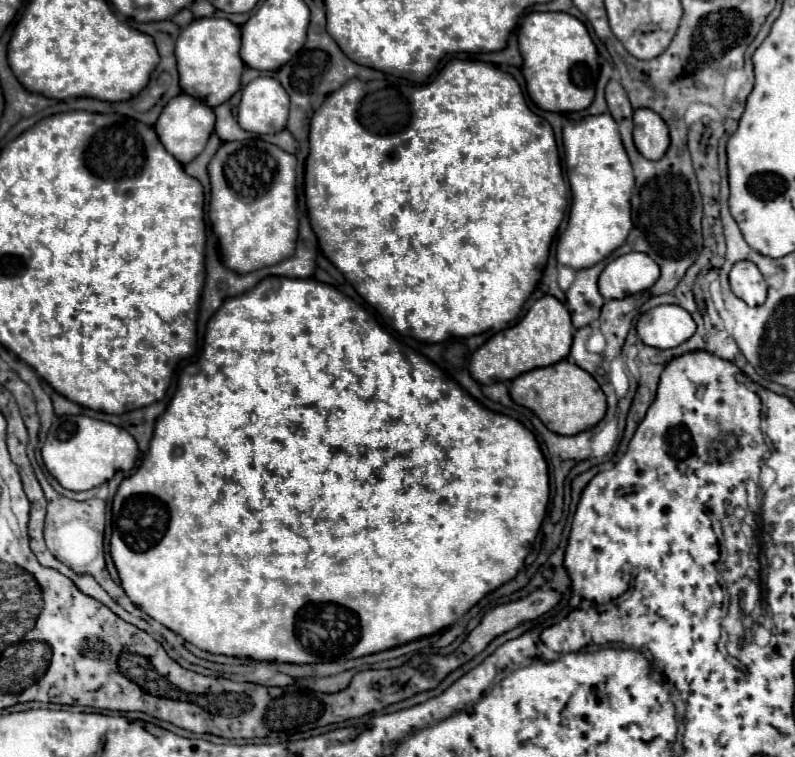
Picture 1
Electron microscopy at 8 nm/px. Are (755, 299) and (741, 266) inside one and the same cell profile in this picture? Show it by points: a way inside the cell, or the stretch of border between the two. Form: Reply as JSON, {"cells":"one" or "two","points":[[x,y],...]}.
{"cells":"one","points":[[746,284]]}

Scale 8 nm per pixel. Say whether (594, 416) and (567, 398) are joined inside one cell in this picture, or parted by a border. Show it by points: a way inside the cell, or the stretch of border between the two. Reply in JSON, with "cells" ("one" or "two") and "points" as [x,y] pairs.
{"cells":"one","points":[[581,405]]}

